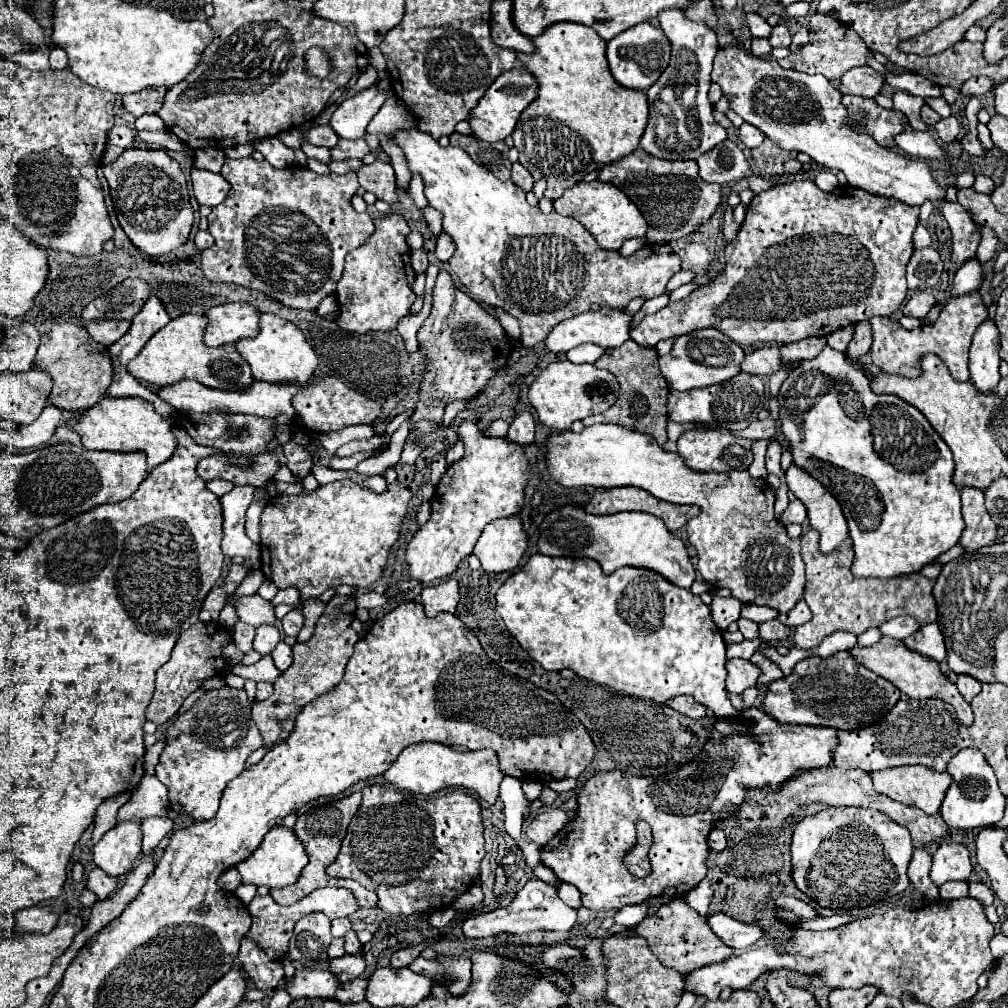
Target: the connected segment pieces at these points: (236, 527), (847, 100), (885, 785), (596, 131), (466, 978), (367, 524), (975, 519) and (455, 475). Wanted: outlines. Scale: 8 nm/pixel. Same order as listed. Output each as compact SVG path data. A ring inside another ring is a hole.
M235 487L219 501L223 507L223 543L221 549L227 557L249 559L253 569L259 567L259 547L245 535L245 511L255 499L255 487Z
M845 95L843 105L847 109L847 123L851 129L865 133L887 149L897 149L895 137L909 125L907 117L895 109L883 109L873 99Z
M909 765L909 767L893 767L893 769L883 769L877 773L871 773L873 779L873 789L881 795L891 797L893 801L911 805L911 807L919 807L921 811L933 815L939 811L941 801L951 785L951 777L949 773L937 773L929 767L923 765Z
M557 23L549 25L541 37L531 39L535 45L533 53L517 53L517 61L523 69L529 69L537 81L537 101L521 113L517 127L513 131L513 141L519 151L519 163L533 175L535 181L545 179L547 199L559 199L567 187L581 183L589 171L601 169L607 163L619 161L633 153L647 125L647 95L643 91L633 91L621 87L609 67L605 57L605 41L585 25Z
M417 957L409 968L429 977L449 977L451 979L451 989L449 993L453 997L463 997L469 981L471 981L471 961L467 957L439 957L439 959L427 960L423 957Z
M353 481L319 485L309 495L277 495L261 513L261 571L279 589L299 589L303 601L313 595L321 595L331 585L347 583L351 587L369 587L383 573L389 549L399 535L399 523L407 513L409 497L407 487L399 481L391 483L383 495L361 489Z
M965 487L961 489L963 497L963 519L965 529L961 533L961 545L967 551L975 551L979 547L991 545L997 539L997 525L991 521L985 505L983 505L983 491Z
M463 421L457 429L465 455L449 465L435 495L431 499L429 521L413 535L405 547L407 573L411 579L431 583L439 577L449 577L459 561L471 555L483 527L495 519L517 515L523 505L523 489L529 479L529 467L523 445L509 439L485 437L475 423Z

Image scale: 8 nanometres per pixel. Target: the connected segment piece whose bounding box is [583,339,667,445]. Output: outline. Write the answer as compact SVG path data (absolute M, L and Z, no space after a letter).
M627 339L621 347L617 349L607 349L597 361L597 369L607 369L611 371L619 385L619 397L613 407L609 407L601 415L591 415L585 417L585 425L593 423L617 423L627 429L635 429L639 433L647 433L657 439L657 443L665 445L667 441L667 415L665 415L665 401L667 401L667 383L661 377L661 371L657 367L657 351L649 347L637 345L633 339Z

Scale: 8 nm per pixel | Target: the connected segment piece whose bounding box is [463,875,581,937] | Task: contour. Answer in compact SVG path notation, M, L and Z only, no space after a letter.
M535 875L525 883L525 887L517 893L517 897L511 901L511 905L507 909L497 909L497 911L489 911L489 913L481 913L475 917L469 917L463 923L463 933L467 937L489 937L501 931L507 933L531 933L537 929L545 929L545 931L569 931L573 925L581 923L577 919L577 911L571 909L569 905L565 905L559 897L557 897L557 887L547 885L543 881L539 881Z

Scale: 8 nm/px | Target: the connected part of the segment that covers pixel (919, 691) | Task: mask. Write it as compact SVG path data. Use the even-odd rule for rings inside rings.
M881 637L871 647L853 647L851 653L857 659L857 663L865 665L867 669L877 673L879 677L891 681L903 695L907 695L911 699L927 699L927 697L943 699L945 703L951 703L955 707L959 721L965 721L965 725L969 725L973 721L973 711L971 711L969 703L961 697L961 693L957 691L955 683L951 683L949 677L943 675L939 663L933 661L931 657L925 657L925 655L921 655L917 651L907 649L903 645L903 641L897 641L893 637Z

